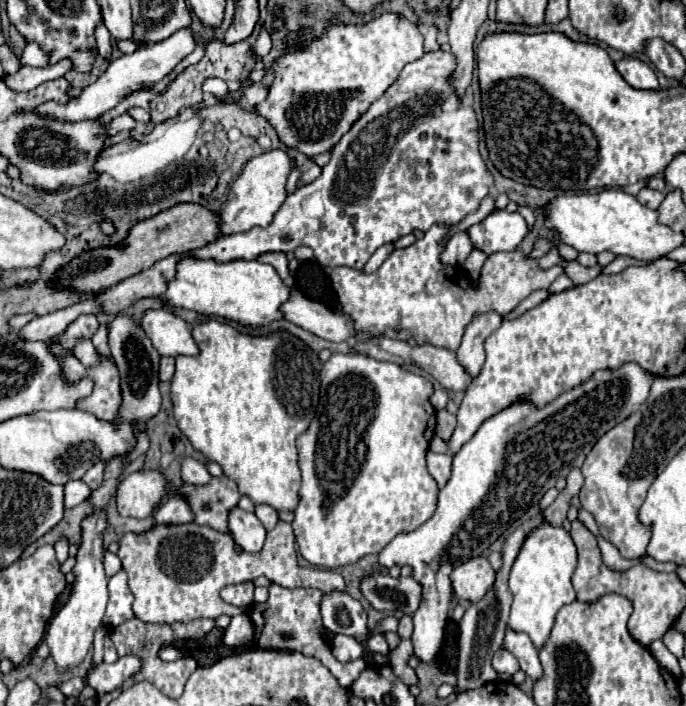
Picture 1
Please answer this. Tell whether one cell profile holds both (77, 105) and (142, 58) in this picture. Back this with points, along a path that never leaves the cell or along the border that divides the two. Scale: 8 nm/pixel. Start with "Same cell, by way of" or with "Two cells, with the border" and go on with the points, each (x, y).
Same cell, by way of (108, 90)

